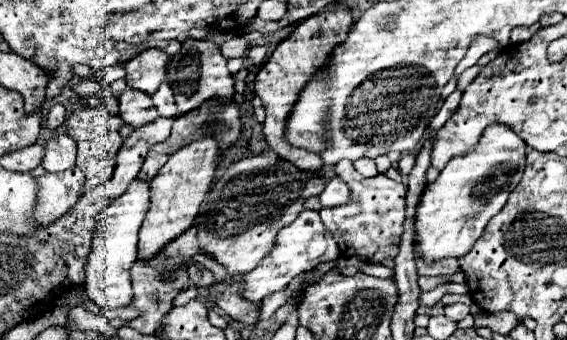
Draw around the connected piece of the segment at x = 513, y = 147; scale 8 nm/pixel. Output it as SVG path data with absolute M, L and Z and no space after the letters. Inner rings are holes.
M489 124L475 150L453 158L441 170L439 178L423 190L415 214L415 240L419 242L417 252L427 262L467 254L475 240L483 234L487 222L505 206L513 186L521 180L525 154L527 144L511 128L505 128L505 124ZM497 176L509 176L509 184L491 190Z

